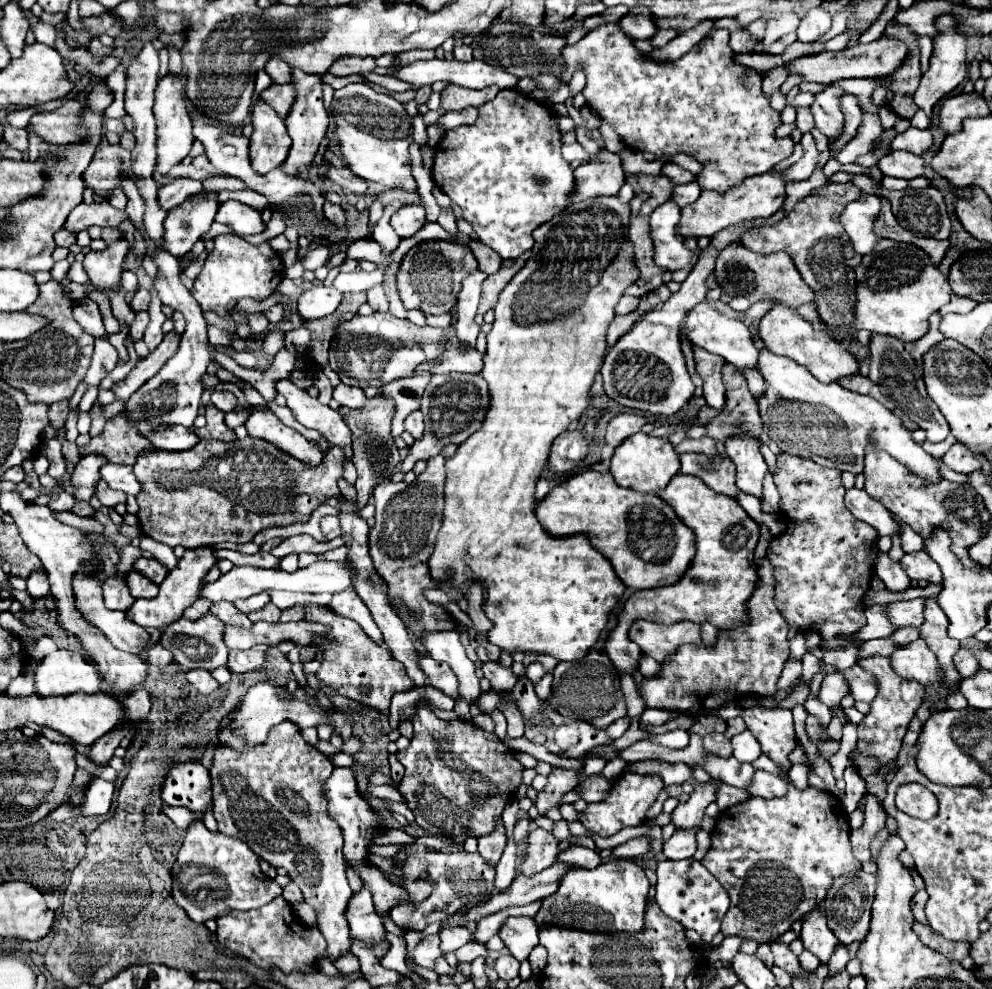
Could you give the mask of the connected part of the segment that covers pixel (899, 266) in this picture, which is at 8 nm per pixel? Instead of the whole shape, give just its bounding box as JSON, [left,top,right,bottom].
[856,240,950,342]

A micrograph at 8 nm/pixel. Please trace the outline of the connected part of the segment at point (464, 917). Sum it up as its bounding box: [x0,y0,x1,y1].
[440,862,570,932]

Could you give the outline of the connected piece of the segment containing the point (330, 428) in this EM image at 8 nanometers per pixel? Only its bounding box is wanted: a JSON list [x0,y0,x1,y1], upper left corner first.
[276,378,350,458]

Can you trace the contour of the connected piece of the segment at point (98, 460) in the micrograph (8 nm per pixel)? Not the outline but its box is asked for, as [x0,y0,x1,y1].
[72,454,108,500]

